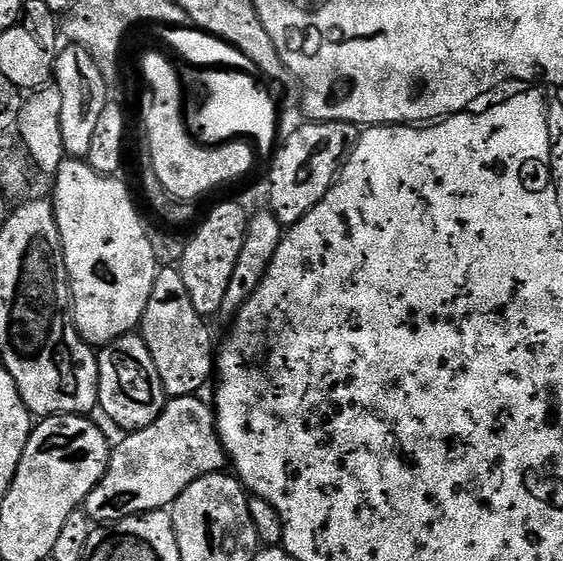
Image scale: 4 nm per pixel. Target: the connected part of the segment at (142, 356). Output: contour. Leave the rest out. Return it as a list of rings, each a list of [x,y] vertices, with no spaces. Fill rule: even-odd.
[[[136,332],[125,333],[119,339],[100,346],[97,366],[97,399],[100,412],[105,412],[122,431],[145,428],[160,415],[167,398],[161,389],[161,380],[155,371],[151,351],[147,351],[147,343],[140,335]]]

